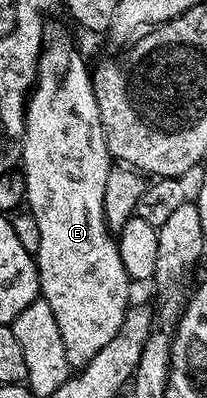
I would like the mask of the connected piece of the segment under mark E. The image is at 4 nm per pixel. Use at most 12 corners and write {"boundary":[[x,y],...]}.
{"boundary":[[40,53],[24,113],[40,293],[69,368],[122,329],[133,284],[102,209],[89,64]]}

